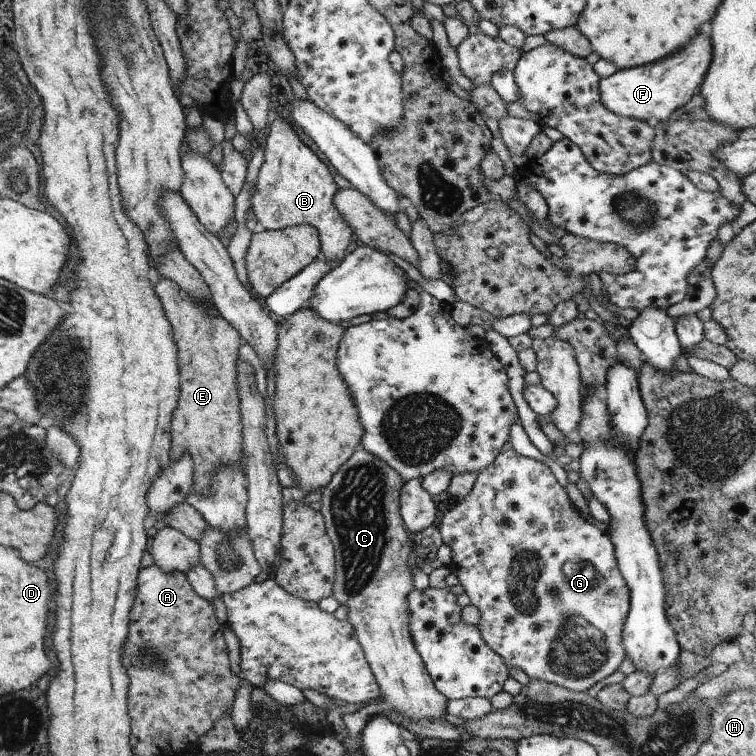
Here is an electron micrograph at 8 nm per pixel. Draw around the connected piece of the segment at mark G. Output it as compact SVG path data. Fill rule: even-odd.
M510 447L504 448L495 462L478 474L470 494L458 501L442 517L438 528L443 542L450 546L453 553L449 569L458 578L465 594L470 598L470 604L481 613L480 622L477 624L480 636L504 660L506 667L520 668L529 679L562 686L572 692L587 692L596 684L616 677L618 668L625 658L624 646L620 642L622 642L624 622L630 613L630 590L618 569L616 546L612 544L608 533L600 532L590 524L590 521L580 516L579 511L570 501L567 490L560 485L546 464L534 458L521 456Z

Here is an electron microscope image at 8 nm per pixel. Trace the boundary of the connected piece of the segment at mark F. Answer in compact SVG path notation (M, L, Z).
M698 32L686 48L662 58L662 62L650 62L646 66L619 70L609 78L603 78L599 85L600 100L606 110L616 116L646 120L649 123L664 122L676 108L682 108L699 91L704 74L710 66L712 48L710 36Z

